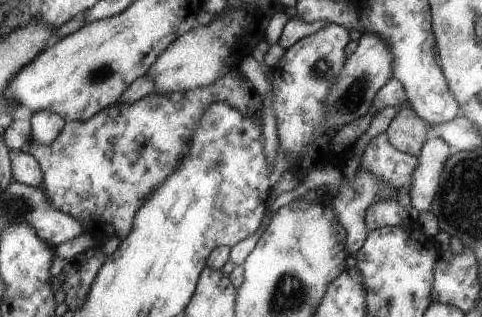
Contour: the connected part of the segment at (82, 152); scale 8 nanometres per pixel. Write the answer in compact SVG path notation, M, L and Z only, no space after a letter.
M235 69L205 88L169 94L148 94L131 104L111 105L89 120L65 122L65 127L52 143L42 145L30 141L28 154L37 158L44 170L42 188L53 202L54 209L77 218L84 227L84 233L92 235L98 243L112 235L123 240L132 231L138 209L182 165L182 160L185 160L189 152L189 141L194 128L198 127L205 111L218 102L232 106L246 117L252 118L258 129L262 129L265 120L263 99L252 82Z

